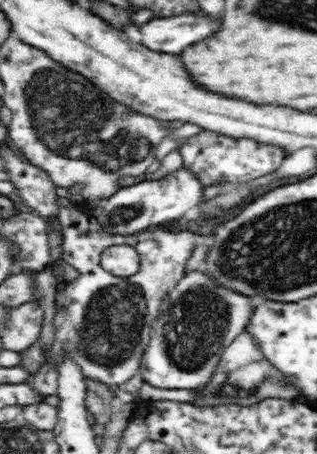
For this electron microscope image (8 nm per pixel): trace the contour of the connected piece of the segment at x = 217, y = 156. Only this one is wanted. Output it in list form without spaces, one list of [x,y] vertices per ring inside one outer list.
[[[202,131],[186,138],[182,143],[184,145],[180,149],[180,155],[184,157],[184,168],[194,174],[204,186],[218,181],[249,183],[252,179],[276,171],[285,157],[284,148],[274,144],[261,144],[245,137],[218,135],[217,132]]]

